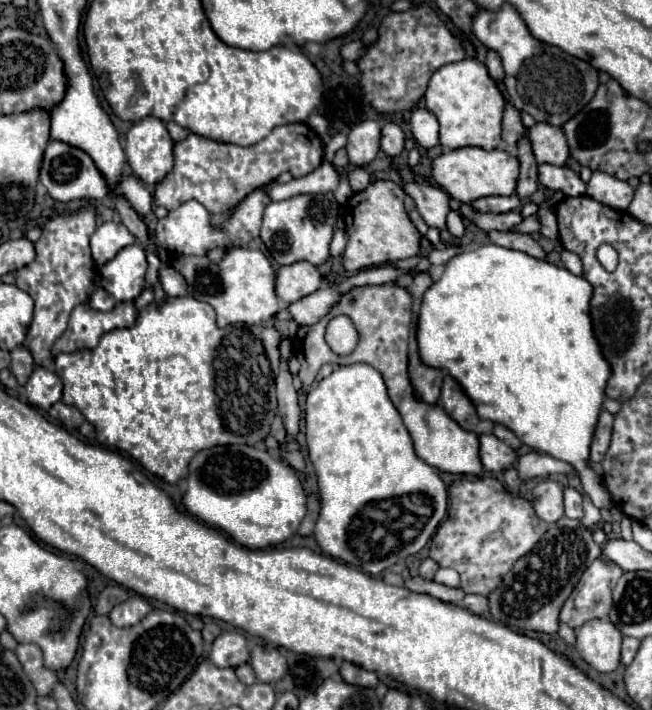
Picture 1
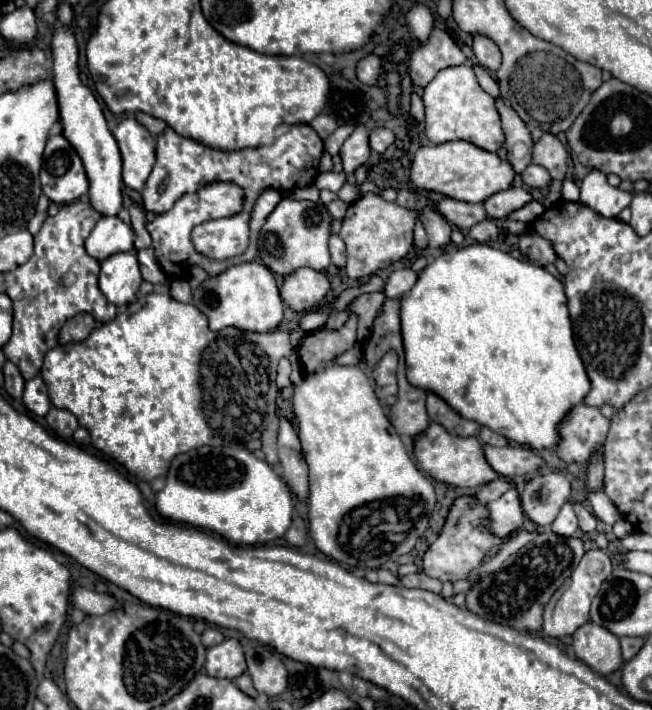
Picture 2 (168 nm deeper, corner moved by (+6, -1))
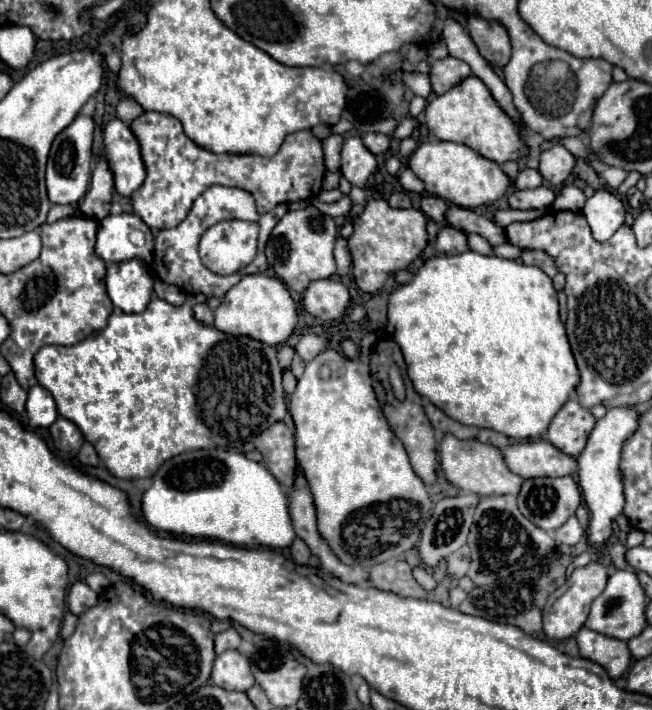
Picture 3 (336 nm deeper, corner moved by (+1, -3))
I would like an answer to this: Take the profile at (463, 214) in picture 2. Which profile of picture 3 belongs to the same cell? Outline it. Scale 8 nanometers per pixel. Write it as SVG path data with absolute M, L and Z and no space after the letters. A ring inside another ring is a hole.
M425 196L425 198L421 200L419 208L421 208L431 220L435 220L437 224L443 224L449 204L447 204L443 198L437 198L437 196Z

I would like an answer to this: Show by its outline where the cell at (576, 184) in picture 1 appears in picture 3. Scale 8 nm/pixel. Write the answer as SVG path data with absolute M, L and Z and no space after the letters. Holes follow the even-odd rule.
M527 168L523 172L519 172L519 176L515 178L515 186L517 188L539 188L543 184L543 176L539 170L535 168Z

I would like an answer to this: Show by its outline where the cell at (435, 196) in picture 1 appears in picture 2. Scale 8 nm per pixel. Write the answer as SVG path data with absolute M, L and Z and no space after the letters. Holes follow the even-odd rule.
M426 208L426 210L422 210L420 218L422 218L422 224L428 232L432 248L440 248L440 246L446 246L450 242L452 226L438 212L434 212L432 208Z

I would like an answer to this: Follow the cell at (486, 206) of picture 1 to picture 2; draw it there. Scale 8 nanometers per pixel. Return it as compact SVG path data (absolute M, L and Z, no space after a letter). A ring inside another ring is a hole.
M508 188L508 190L502 190L502 192L494 194L494 196L490 196L484 202L484 208L486 208L490 218L506 218L510 212L522 208L528 202L532 202L532 194L528 190Z

